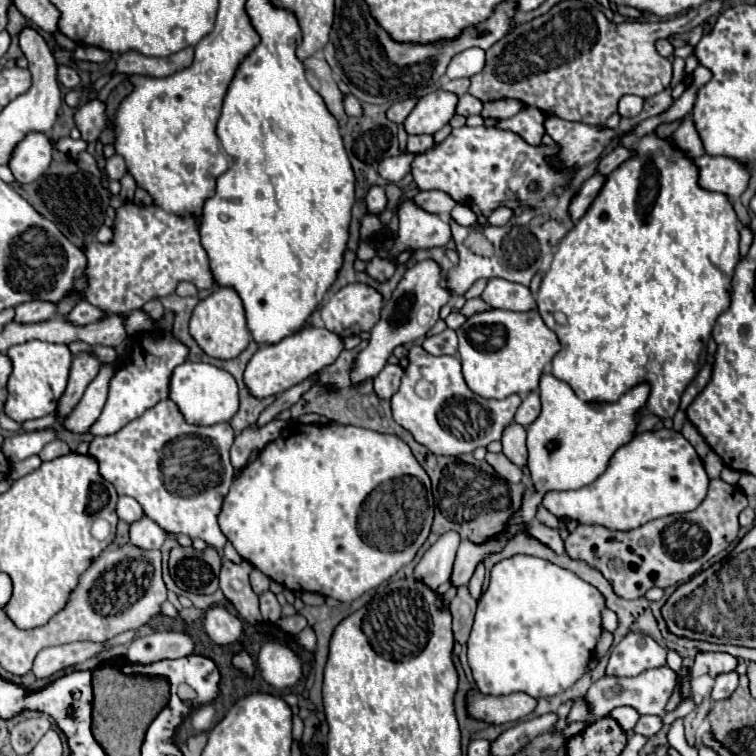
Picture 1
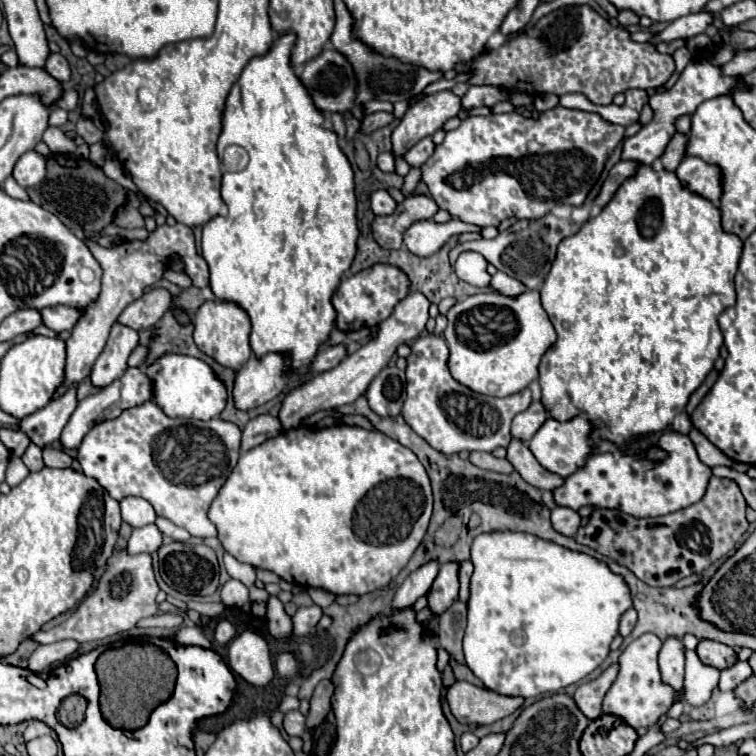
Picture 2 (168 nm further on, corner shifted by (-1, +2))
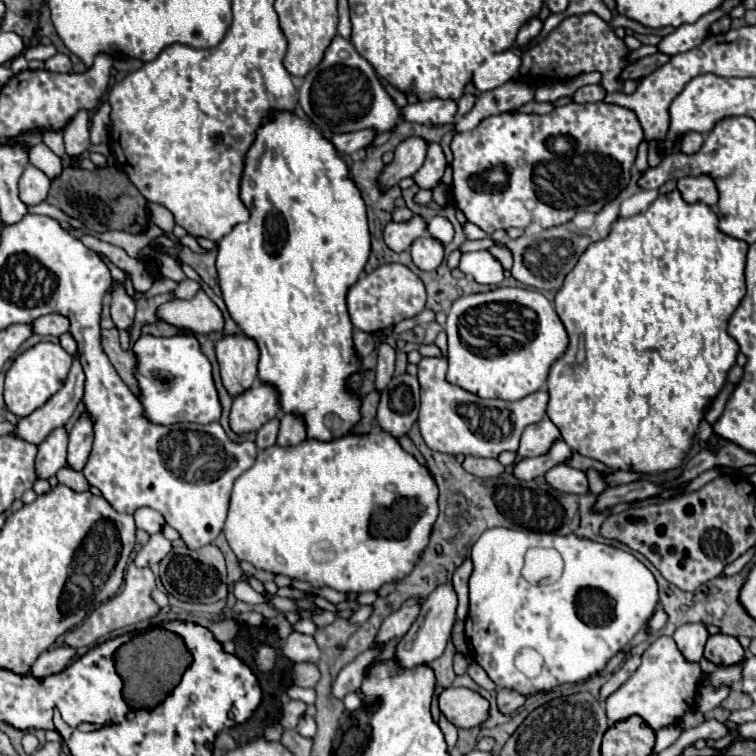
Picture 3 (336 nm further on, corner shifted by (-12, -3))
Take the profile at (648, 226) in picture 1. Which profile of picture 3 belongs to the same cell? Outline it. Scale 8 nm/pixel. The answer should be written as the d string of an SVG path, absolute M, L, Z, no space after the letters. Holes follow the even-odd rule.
M678 190L660 194L644 212L636 216L616 220L610 228L610 234L604 240L588 246L588 250L578 258L576 266L568 272L554 300L556 314L564 322L570 344L566 352L552 364L550 374L548 374L548 394L550 394L548 416L558 426L564 442L570 448L574 448L578 454L600 460L606 466L620 468L620 470L636 470L640 474L660 474L682 464L692 444L696 426L704 418L704 412L708 410L710 402L720 392L720 388L724 386L726 374L736 362L738 344L732 336L728 336L726 326L728 326L730 316L734 314L734 310L738 308L738 304L742 302L746 294L746 284L744 284L746 254L748 254L748 244L724 234L718 228L718 216L710 206L704 206L702 202L688 204L684 202Z

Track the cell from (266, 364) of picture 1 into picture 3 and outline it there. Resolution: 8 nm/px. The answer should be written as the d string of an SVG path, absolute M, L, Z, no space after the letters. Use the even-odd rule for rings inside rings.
M256 382L250 390L234 398L230 412L230 426L236 434L258 430L280 412L278 390L272 384Z

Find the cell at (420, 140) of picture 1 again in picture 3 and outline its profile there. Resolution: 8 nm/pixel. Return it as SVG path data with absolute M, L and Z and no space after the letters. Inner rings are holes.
M430 144L422 168L414 174L414 182L420 188L434 188L444 176L444 170L446 170L446 156L440 144Z

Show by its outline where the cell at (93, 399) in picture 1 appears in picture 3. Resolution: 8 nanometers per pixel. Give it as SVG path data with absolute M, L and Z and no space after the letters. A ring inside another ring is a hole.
M118 286L112 294L112 322L116 324L116 328L128 332L134 326L134 314L136 314L136 306L134 300L130 296L126 296L124 286Z

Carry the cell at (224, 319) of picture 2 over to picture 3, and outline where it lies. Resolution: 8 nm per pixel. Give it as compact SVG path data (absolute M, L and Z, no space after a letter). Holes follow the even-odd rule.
M238 332L222 336L214 344L214 350L220 364L224 388L230 392L230 396L246 392L258 378L258 344Z

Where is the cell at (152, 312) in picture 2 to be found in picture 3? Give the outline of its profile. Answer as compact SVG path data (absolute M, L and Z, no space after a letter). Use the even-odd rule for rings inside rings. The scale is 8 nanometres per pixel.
M184 280L178 284L178 288L174 290L174 298L180 298L180 300L188 300L192 298L196 292L198 292L200 284L194 282L194 280Z

